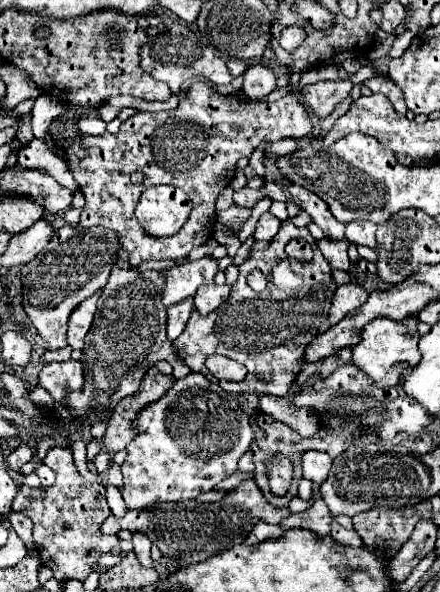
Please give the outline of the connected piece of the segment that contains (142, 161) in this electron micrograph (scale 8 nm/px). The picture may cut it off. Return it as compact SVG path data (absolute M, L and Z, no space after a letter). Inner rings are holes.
M195 82L175 110L157 116L137 112L121 124L117 134L103 132L101 136L89 136L79 130L63 128L61 118L55 118L53 122L57 124L51 128L51 136L59 138L65 146L69 168L75 172L75 182L85 196L79 224L83 228L105 226L113 230L129 252L133 268L143 260L187 258L193 248L211 238L217 220L215 200L229 186L237 160L243 156L249 158L263 140L277 142L281 138L305 138L313 132L309 114L295 94L287 94L277 102L253 102L217 94L203 82ZM137 170L143 172L141 184L131 182L131 174ZM155 184L179 186L193 200L193 218L189 218L169 240L149 236L133 214L141 192Z

